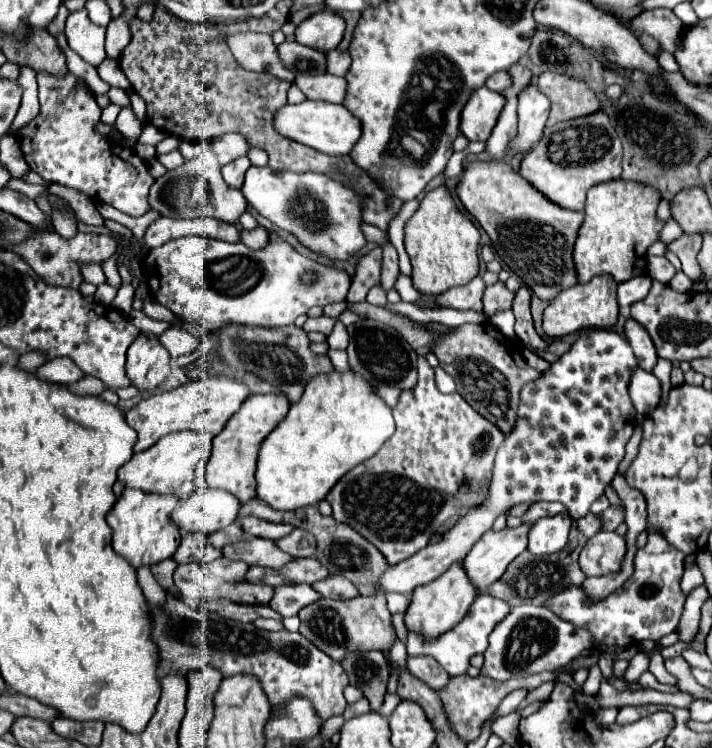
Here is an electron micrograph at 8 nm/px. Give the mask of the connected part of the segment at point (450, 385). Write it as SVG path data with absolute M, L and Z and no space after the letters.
M436 368L436 384L443 393L451 393L456 390L456 384L442 368Z

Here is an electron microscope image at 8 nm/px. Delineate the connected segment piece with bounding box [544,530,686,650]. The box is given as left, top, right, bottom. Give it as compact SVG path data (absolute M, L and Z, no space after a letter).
M648 532L646 548L638 550L634 558L634 573L630 580L610 596L598 602L590 602L588 594L582 586L572 586L548 600L544 604L558 618L574 624L576 628L588 630L592 634L592 648L602 650L602 646L618 646L628 648L636 646L644 640L658 642L662 636L676 630L680 622L680 614L684 608L684 592L680 590L680 580L684 572L684 554L674 546L666 544L666 540L658 532Z

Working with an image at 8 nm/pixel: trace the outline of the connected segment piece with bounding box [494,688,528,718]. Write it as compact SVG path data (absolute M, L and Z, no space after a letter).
M524 688L510 692L510 694L502 700L502 704L498 706L498 712L496 712L494 718L500 718L500 716L506 716L506 714L514 712L514 710L526 700L526 696L528 696L528 690L524 690Z

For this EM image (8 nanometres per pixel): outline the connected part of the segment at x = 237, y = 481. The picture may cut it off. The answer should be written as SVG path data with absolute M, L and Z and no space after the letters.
M250 394L242 408L228 420L226 428L214 438L212 458L208 462L208 486L210 488L224 488L232 492L242 504L256 496L256 458L262 440L270 434L270 430L286 416L290 402L282 394Z

